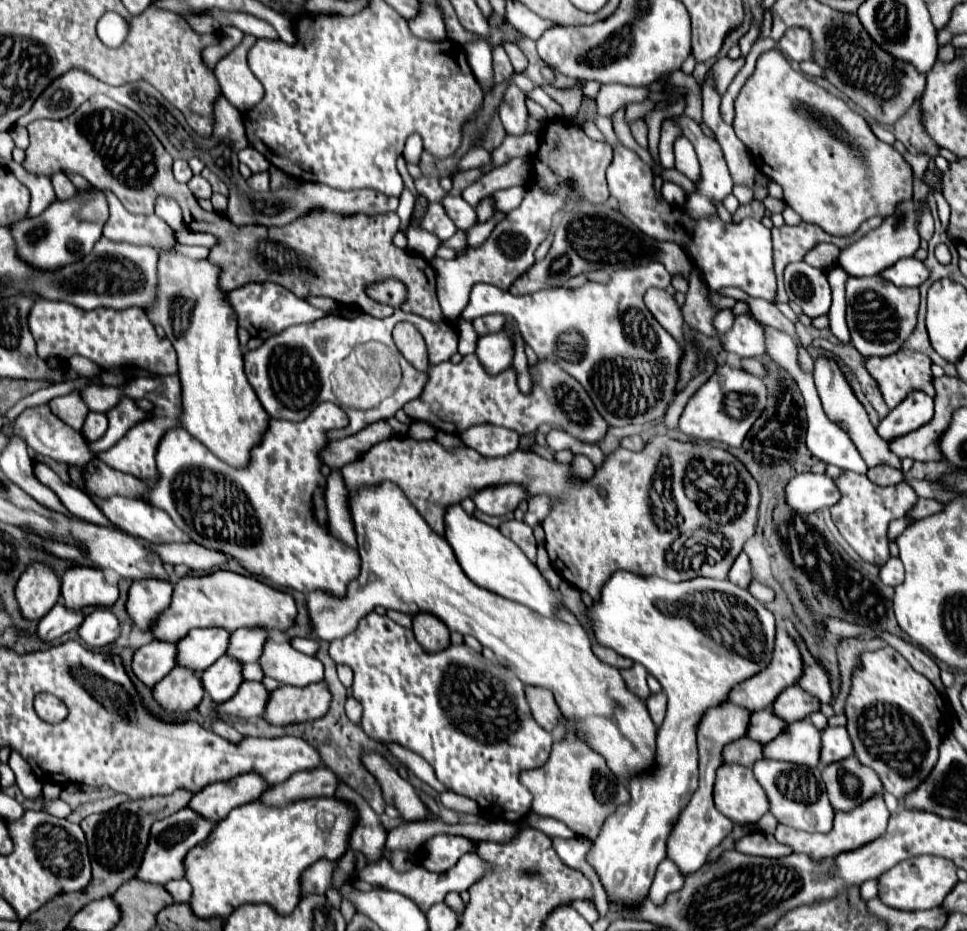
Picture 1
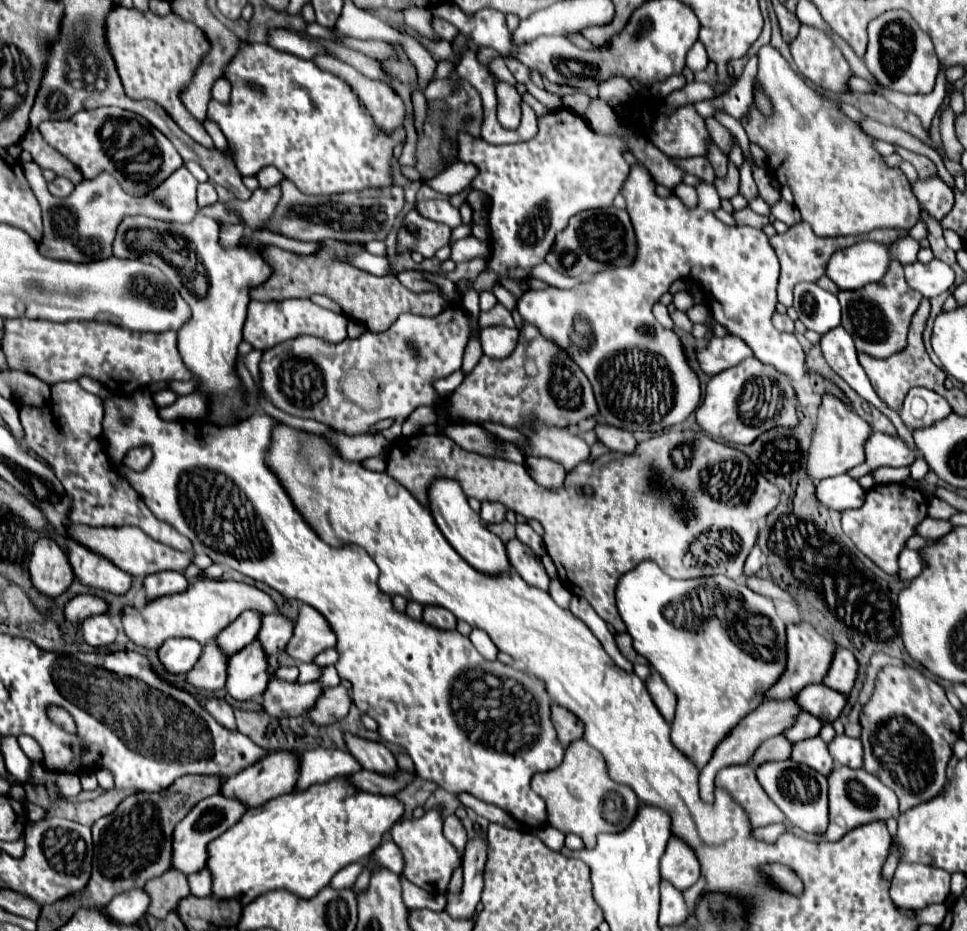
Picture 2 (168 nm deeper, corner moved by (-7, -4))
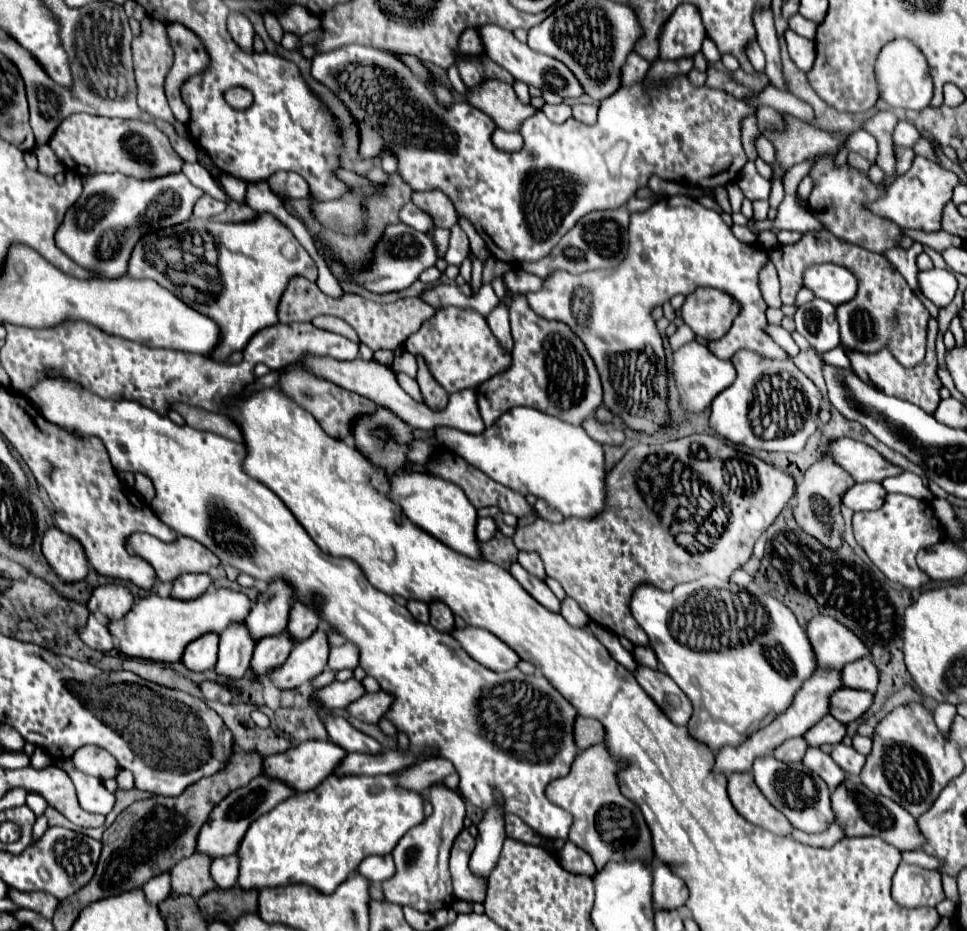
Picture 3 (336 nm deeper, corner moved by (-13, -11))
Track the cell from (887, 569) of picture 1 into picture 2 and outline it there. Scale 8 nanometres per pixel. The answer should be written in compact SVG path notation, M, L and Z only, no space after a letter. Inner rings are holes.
M905 549L899 557L899 577L903 581L911 581L915 579L923 569L923 557L919 551L911 551L911 549Z

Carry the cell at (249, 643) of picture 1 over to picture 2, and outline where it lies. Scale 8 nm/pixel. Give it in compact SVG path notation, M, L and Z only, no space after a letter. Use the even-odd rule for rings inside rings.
M269 613L263 617L263 625L259 631L259 641L267 655L273 655L279 649L285 649L287 641L293 635L293 623L283 613Z

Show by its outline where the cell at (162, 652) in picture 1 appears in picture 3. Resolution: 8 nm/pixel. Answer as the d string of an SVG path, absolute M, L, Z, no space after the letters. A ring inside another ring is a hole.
M215 634L201 636L199 640L193 640L191 644L187 644L181 662L191 672L211 670L217 660L217 644L219 644L219 636L215 636Z

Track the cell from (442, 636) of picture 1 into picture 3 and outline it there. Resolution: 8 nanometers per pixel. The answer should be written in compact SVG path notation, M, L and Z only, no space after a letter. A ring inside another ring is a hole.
M431 602L431 604L429 604L429 610L431 610L431 624L433 624L439 632L447 632L447 634L451 634L451 632L455 630L453 612L447 608L447 604Z

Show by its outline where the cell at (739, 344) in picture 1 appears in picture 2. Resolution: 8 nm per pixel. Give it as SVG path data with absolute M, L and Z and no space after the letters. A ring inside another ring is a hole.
M713 337L705 347L695 349L695 357L699 363L699 369L705 375L717 375L733 365L737 365L739 361L743 361L745 357L751 357L753 351L737 337Z

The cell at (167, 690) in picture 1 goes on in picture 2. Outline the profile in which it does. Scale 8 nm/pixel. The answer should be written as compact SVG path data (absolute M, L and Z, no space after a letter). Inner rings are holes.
M215 641L207 643L197 665L187 673L189 683L201 689L223 689L227 677L227 661L229 657L217 647Z

